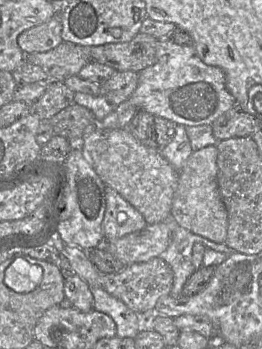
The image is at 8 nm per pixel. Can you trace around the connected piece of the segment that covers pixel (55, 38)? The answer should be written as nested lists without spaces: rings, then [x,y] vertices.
[[[59,16],[22,32],[18,44],[25,54],[47,52],[63,42],[62,23]]]

